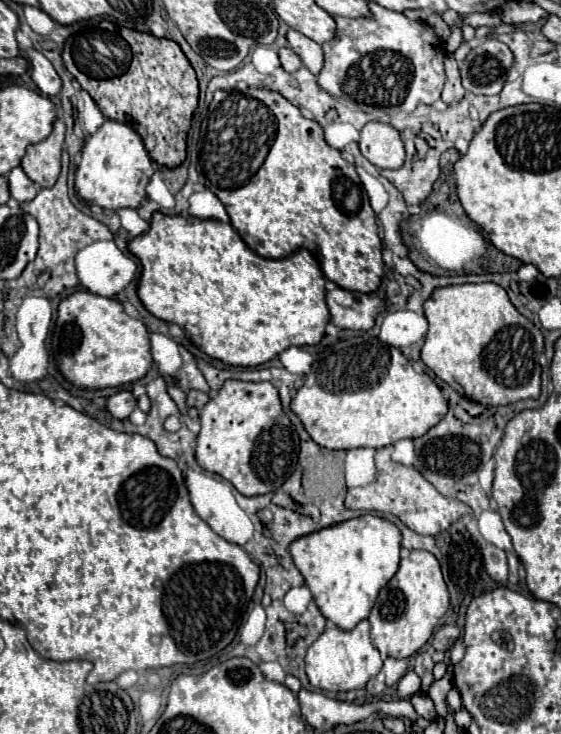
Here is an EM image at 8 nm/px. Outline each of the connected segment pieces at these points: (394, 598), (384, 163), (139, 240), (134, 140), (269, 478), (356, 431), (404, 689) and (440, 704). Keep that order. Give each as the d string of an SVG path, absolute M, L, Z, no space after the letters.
M411 551L409 557L401 559L399 571L393 575L393 579L379 591L379 597L369 613L371 639L373 639L373 645L379 649L382 660L387 659L387 657L401 659L415 655L429 641L437 621L443 617L443 613L447 609L449 609L449 593L447 593L447 585L443 581L443 575L441 575L439 561L429 551Z
M367 123L361 129L361 153L377 169L399 169L405 161L405 145L399 131L389 123Z
M153 213L151 229L131 239L129 251L143 265L139 297L147 311L163 321L177 323L203 353L223 363L257 367L291 345L317 345L331 321L325 303L325 275L317 257L307 249L283 259L265 259L247 247L231 223Z
M107 119L81 149L81 163L75 171L75 189L81 199L103 209L117 211L123 207L139 207L139 203L147 197L145 185L151 175L153 165L141 135L127 123Z
M227 379L215 397L203 405L199 421L197 463L205 471L227 479L241 495L273 493L291 477L299 455L299 435L283 413L279 391L271 383Z
M363 333L339 339L317 355L303 387L291 401L291 409L321 447L381 449L405 437L425 435L447 415L447 399L441 387L427 373L417 373L397 347L383 345L377 337Z
M401 679L399 681L399 687L397 687L397 693L401 699L407 699L411 695L405 695L405 693L417 693L421 687L421 679Z
M445 673L441 679L437 679L437 681L431 683L429 697L433 699L433 703L435 703L435 707L437 707L437 713L439 713L441 717L447 717L449 713L453 713L453 711L449 709L449 703L447 703L447 693L449 693L451 687L453 687L451 673Z

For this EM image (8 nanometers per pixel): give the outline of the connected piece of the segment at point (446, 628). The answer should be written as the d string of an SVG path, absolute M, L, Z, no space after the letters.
M449 623L449 625L443 625L435 635L433 635L433 641L431 645L439 651L447 651L451 649L451 645L459 639L461 635L461 629L455 625L455 623Z

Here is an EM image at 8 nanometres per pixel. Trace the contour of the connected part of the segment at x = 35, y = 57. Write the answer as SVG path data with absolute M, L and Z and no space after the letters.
M31 49L27 55L29 55L29 61L31 61L31 79L41 89L41 93L47 95L47 97L59 95L59 91L61 91L61 77L57 75L57 71L51 65L51 61L47 57L43 57L35 49Z

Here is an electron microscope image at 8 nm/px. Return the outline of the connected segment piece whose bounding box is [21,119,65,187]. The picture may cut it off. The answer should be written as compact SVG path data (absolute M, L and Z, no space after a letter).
M61 119L55 121L53 133L37 143L31 145L21 161L25 175L37 183L39 187L51 187L61 171L61 145L65 141L65 123Z

